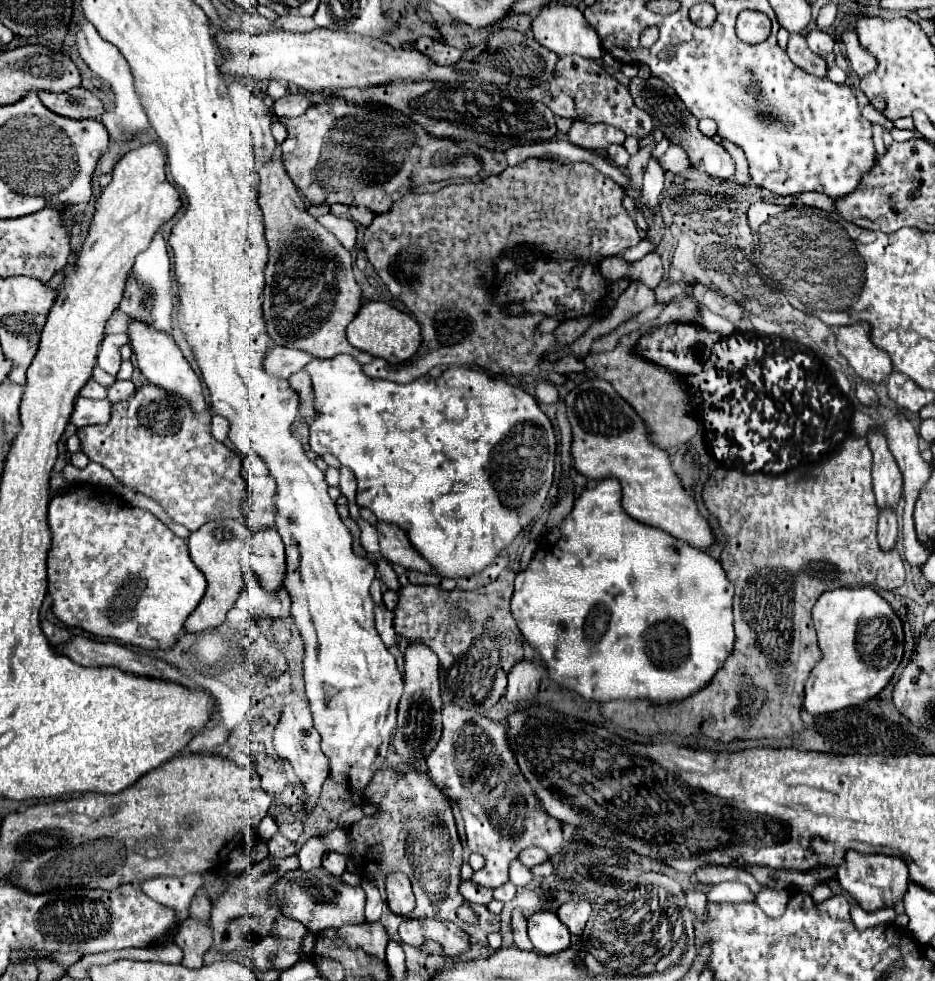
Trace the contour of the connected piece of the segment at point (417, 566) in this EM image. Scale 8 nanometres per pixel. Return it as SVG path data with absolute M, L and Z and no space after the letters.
M378 524L378 538L380 538L380 554L388 558L392 564L424 574L434 572L430 562L422 558L422 554L412 546L404 530L390 524Z

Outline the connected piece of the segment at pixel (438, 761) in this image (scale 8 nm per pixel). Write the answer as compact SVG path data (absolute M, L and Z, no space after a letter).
M456 704L442 706L442 724L444 724L442 738L426 758L428 776L434 780L434 784L442 788L442 792L446 792L446 796L450 796L460 806L468 836L468 848L472 852L482 854L486 858L486 864L498 862L504 866L510 866L510 862L524 848L530 846L540 846L546 852L550 852L550 856L554 856L554 852L558 852L562 844L562 824L542 808L534 788L520 772L514 752L508 746L506 728L498 722L484 718L476 710L462 710Z

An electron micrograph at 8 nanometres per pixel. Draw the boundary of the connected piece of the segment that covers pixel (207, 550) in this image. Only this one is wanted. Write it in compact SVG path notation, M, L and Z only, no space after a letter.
M212 520L206 522L202 528L190 534L188 548L192 562L200 568L200 572L208 580L206 596L196 606L196 610L186 618L184 630L186 632L204 632L208 628L216 628L226 620L226 612L234 606L238 592L242 588L242 572L240 572L240 554L250 542L250 530L240 520Z

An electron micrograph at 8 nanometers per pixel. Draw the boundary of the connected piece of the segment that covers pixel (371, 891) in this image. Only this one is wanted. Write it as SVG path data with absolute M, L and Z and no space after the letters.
M360 884L362 888L366 888L366 920L368 922L378 922L380 920L380 914L384 910L384 902L380 898L380 892L378 888L370 888L370 884Z

